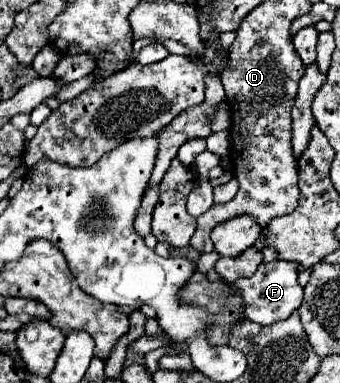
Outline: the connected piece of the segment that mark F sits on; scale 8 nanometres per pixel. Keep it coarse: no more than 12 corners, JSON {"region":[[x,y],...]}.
{"region":[[262,263],[242,289],[246,319],[272,325],[302,303],[298,265]]}

